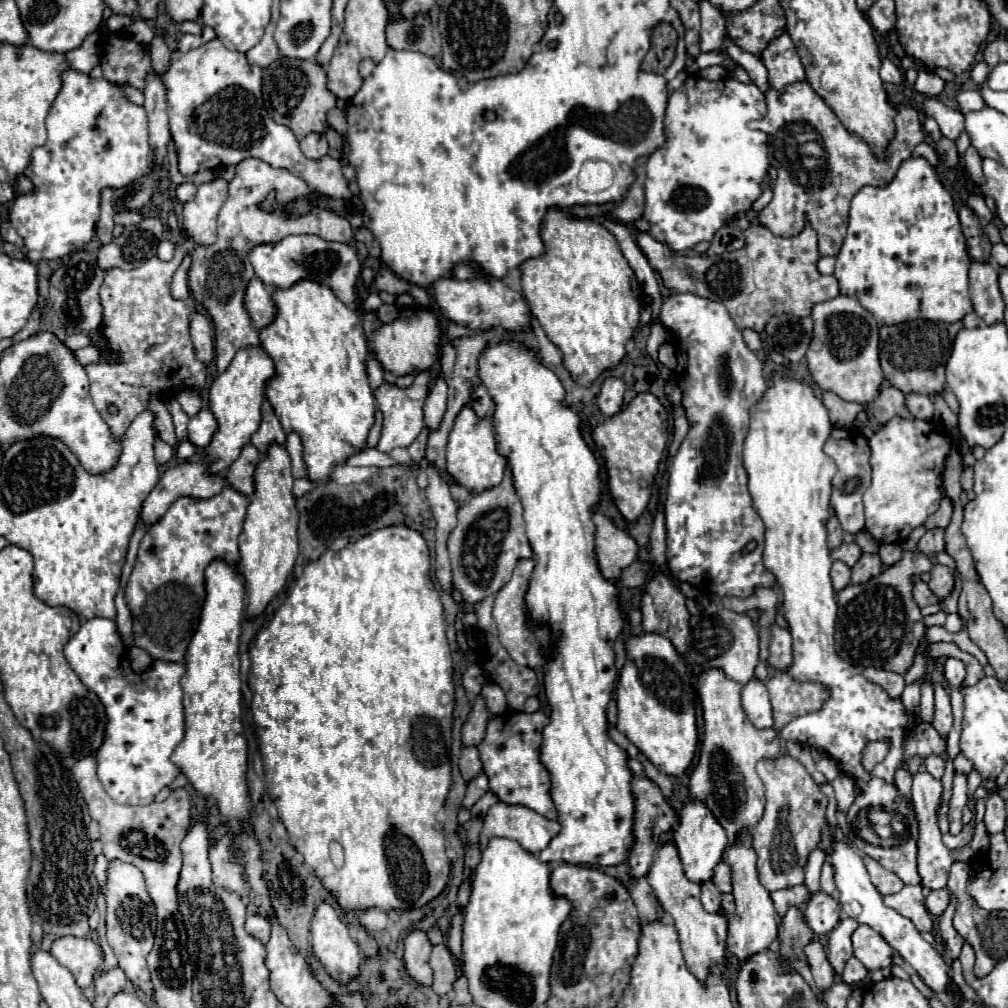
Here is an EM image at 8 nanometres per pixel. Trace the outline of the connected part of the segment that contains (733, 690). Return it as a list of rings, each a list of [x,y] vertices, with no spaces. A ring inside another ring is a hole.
[[[707,670],[699,676],[699,696],[703,704],[705,736],[699,762],[689,780],[689,794],[697,802],[707,804],[717,822],[725,828],[729,846],[733,846],[741,832],[751,832],[755,828],[755,814],[757,824],[763,816],[765,794],[755,766],[759,760],[779,758],[779,734],[773,728],[757,730],[751,722],[747,722],[741,708],[741,686],[727,680],[723,670]]]

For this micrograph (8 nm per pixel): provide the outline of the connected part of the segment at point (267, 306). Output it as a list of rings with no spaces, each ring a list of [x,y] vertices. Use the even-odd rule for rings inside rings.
[[[253,278],[249,282],[249,288],[245,292],[245,308],[257,330],[269,326],[275,320],[275,314],[277,314],[275,302],[269,294],[269,288],[259,278]]]

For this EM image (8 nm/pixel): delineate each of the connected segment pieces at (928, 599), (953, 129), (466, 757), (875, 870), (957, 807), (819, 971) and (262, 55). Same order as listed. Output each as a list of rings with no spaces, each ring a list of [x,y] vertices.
[[[917,580],[913,586],[913,598],[917,602],[919,608],[927,606],[927,604],[939,604],[939,598],[929,590],[929,586],[923,580]]]
[[[925,98],[923,102],[923,110],[927,116],[935,118],[943,136],[951,138],[951,140],[957,140],[957,136],[965,130],[965,124],[963,124],[963,114],[959,110],[953,110],[953,108],[947,108],[943,102],[939,102],[937,98]]]
[[[465,746],[461,750],[461,758],[459,758],[459,770],[465,778],[465,782],[469,782],[471,778],[475,778],[483,766],[481,766],[481,760],[479,760],[479,752],[475,746]]]
[[[863,856],[863,862],[865,862],[865,868],[867,868],[867,872],[869,872],[869,876],[871,876],[871,882],[875,884],[875,888],[883,894],[883,896],[887,896],[887,894],[895,894],[895,892],[899,892],[905,884],[901,882],[901,878],[897,878],[893,872],[889,872],[889,870],[885,870],[877,860],[873,860],[873,858],[869,858],[869,856]]]
[[[957,774],[955,782],[953,782],[953,796],[949,800],[949,812],[947,812],[947,820],[949,820],[949,832],[953,836],[957,836],[963,828],[961,824],[961,816],[963,816],[963,808],[967,806],[967,776]]]
[[[815,938],[807,948],[807,958],[809,958],[809,966],[811,966],[811,974],[815,978],[815,984],[821,992],[827,992],[833,984],[835,984],[835,974],[833,974],[833,968],[825,956],[825,950],[823,950],[823,944]]]
[[[273,18],[273,22],[269,24],[269,28],[265,30],[265,36],[261,38],[261,42],[247,52],[247,60],[249,60],[253,66],[267,68],[271,62],[275,62],[275,58],[281,56],[281,54],[279,54],[279,48],[275,46],[273,32],[275,32],[275,18]]]

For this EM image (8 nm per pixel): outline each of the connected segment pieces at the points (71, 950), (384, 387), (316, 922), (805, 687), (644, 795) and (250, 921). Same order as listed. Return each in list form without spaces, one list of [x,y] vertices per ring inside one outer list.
[[[65,936],[53,942],[53,958],[65,966],[81,988],[93,986],[93,978],[103,964],[103,950],[91,938]]]
[[[419,372],[413,380],[413,386],[409,386],[405,390],[401,390],[393,384],[387,384],[387,382],[383,382],[375,390],[377,404],[383,412],[383,430],[381,430],[381,440],[379,440],[379,446],[377,446],[379,452],[391,452],[393,448],[407,448],[419,436],[419,432],[425,426],[423,404],[425,404],[427,392],[429,392],[429,380],[431,380],[429,372]]]
[[[321,904],[313,916],[311,922],[311,944],[313,944],[313,952],[319,958],[319,962],[323,964],[323,968],[327,970],[327,974],[337,980],[341,986],[349,984],[357,974],[359,974],[359,966],[363,962],[361,950],[359,946],[351,940],[349,934],[349,926],[339,918],[339,914],[335,912],[333,906],[329,904]]]
[[[787,672],[771,676],[767,680],[767,690],[771,696],[775,730],[781,730],[797,716],[821,710],[823,702],[829,698],[827,686],[819,686],[819,682],[799,682]]]
[[[637,774],[633,778],[633,792],[637,796],[635,798],[635,846],[633,846],[627,862],[631,866],[631,876],[641,878],[641,876],[647,874],[647,870],[649,870],[649,866],[653,862],[653,856],[655,856],[655,852],[659,848],[659,846],[655,846],[657,840],[659,840],[657,836],[671,830],[671,826],[677,820],[677,814],[669,806],[669,802],[665,800],[665,796],[657,788],[657,784],[653,780],[649,780],[645,774]]]
[[[247,916],[245,928],[247,928],[247,932],[249,932],[251,936],[255,936],[261,944],[265,944],[265,942],[267,942],[269,932],[271,932],[269,922],[267,922],[265,918],[261,918],[261,916]]]

